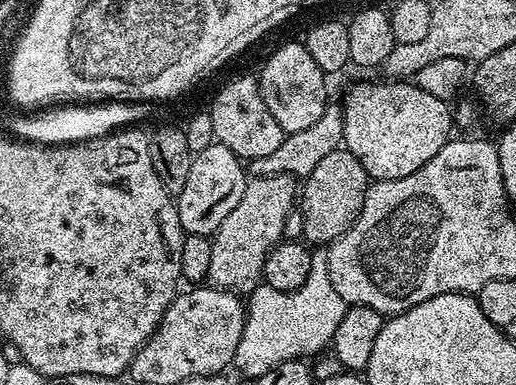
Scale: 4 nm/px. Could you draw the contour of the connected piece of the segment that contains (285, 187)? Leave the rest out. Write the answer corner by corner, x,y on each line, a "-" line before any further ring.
259,176
248,179
245,194
241,194
241,202
237,202
229,218
221,222
211,240
213,259
209,261
207,275
210,287
236,294
254,292
263,280
265,258
283,240
285,218
289,218
296,204
297,184
292,177

